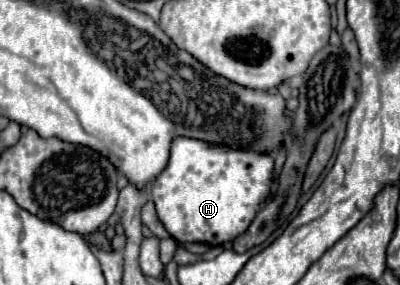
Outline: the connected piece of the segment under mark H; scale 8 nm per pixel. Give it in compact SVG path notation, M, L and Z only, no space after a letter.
M176 137L168 167L152 183L150 193L160 221L178 243L198 241L214 247L234 241L248 229L270 195L272 169L272 155L228 151L228 147Z

